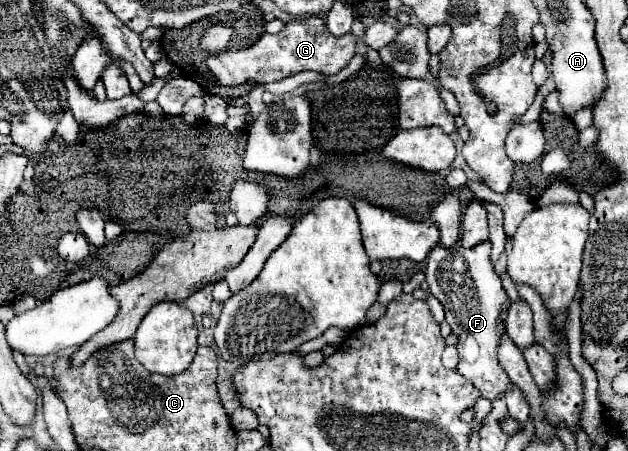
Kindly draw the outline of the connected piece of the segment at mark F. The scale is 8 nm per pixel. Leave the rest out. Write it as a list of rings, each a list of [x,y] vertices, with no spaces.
[[[484,241],[472,249],[462,249],[462,259],[428,257],[424,275],[430,293],[442,303],[446,311],[446,321],[452,327],[452,333],[458,337],[456,347],[460,361],[456,369],[468,381],[472,381],[482,397],[492,401],[498,395],[506,395],[512,389],[512,381],[496,359],[496,347],[504,335],[502,311],[510,307],[510,301],[490,261],[490,243]]]

